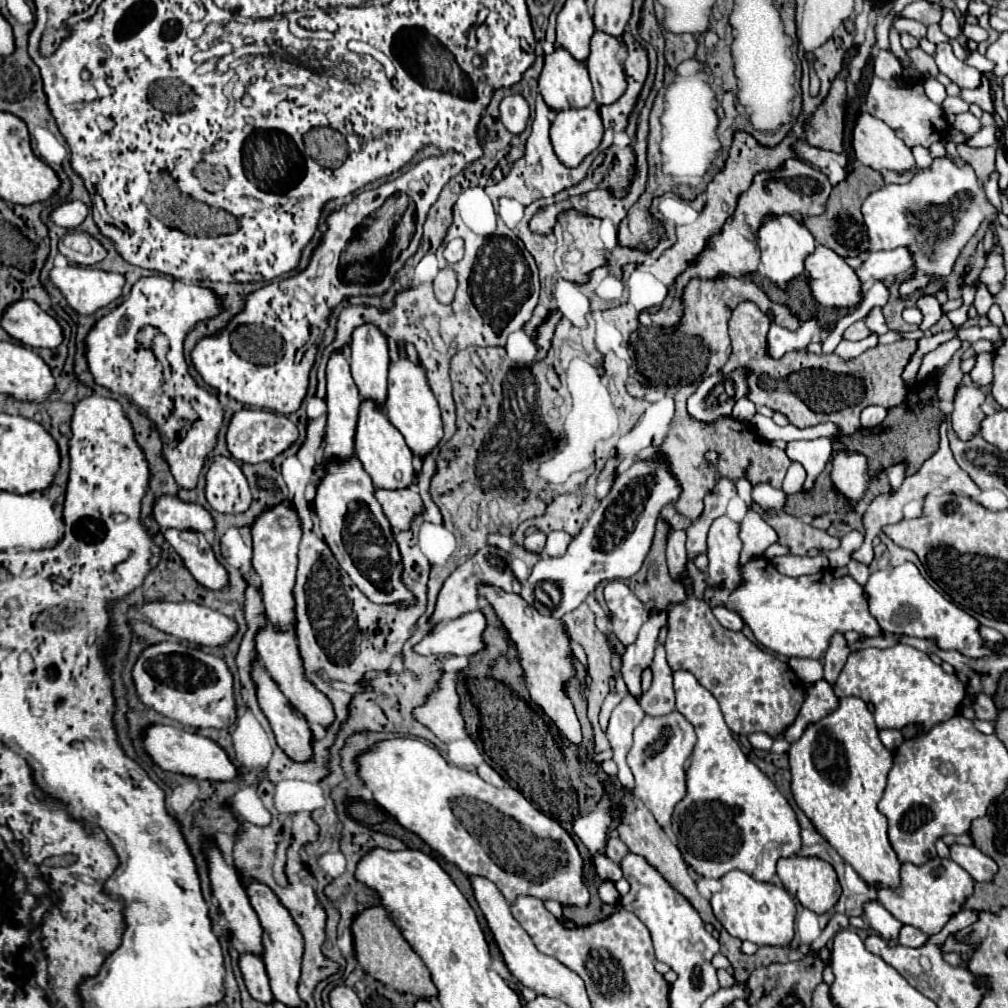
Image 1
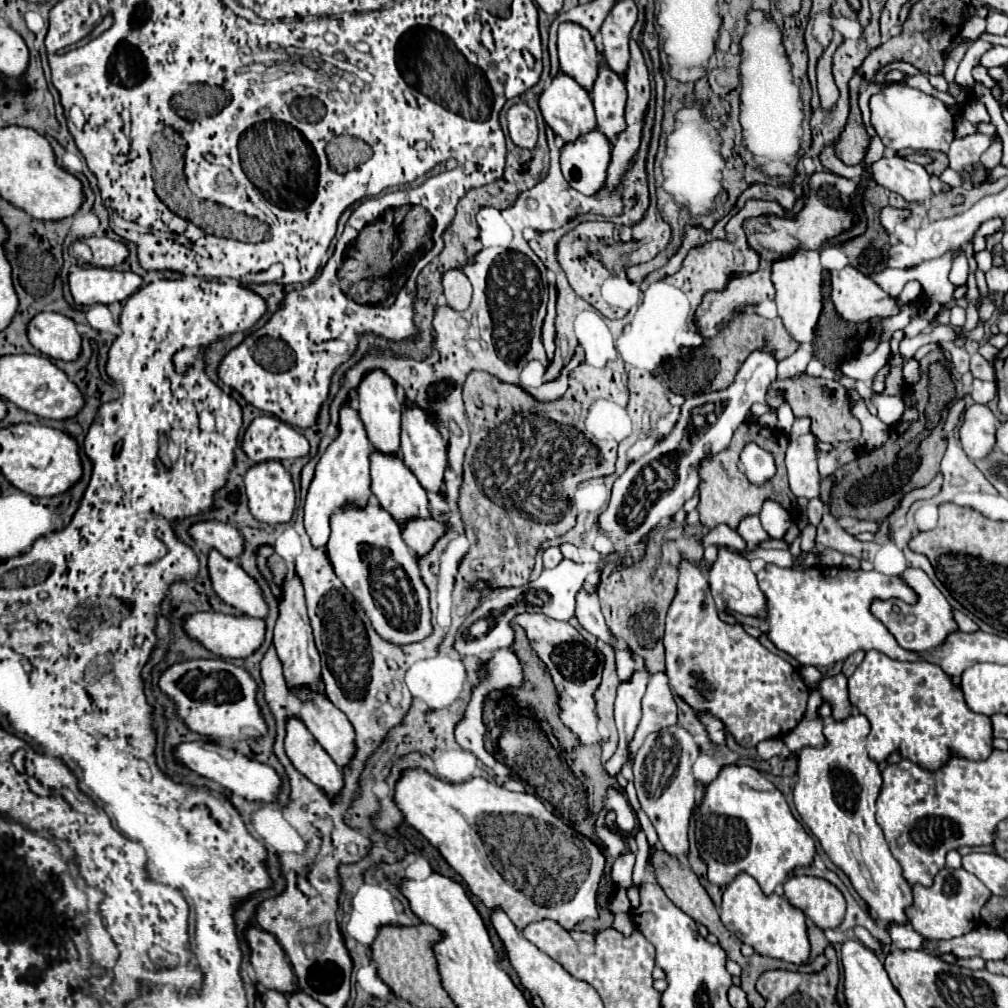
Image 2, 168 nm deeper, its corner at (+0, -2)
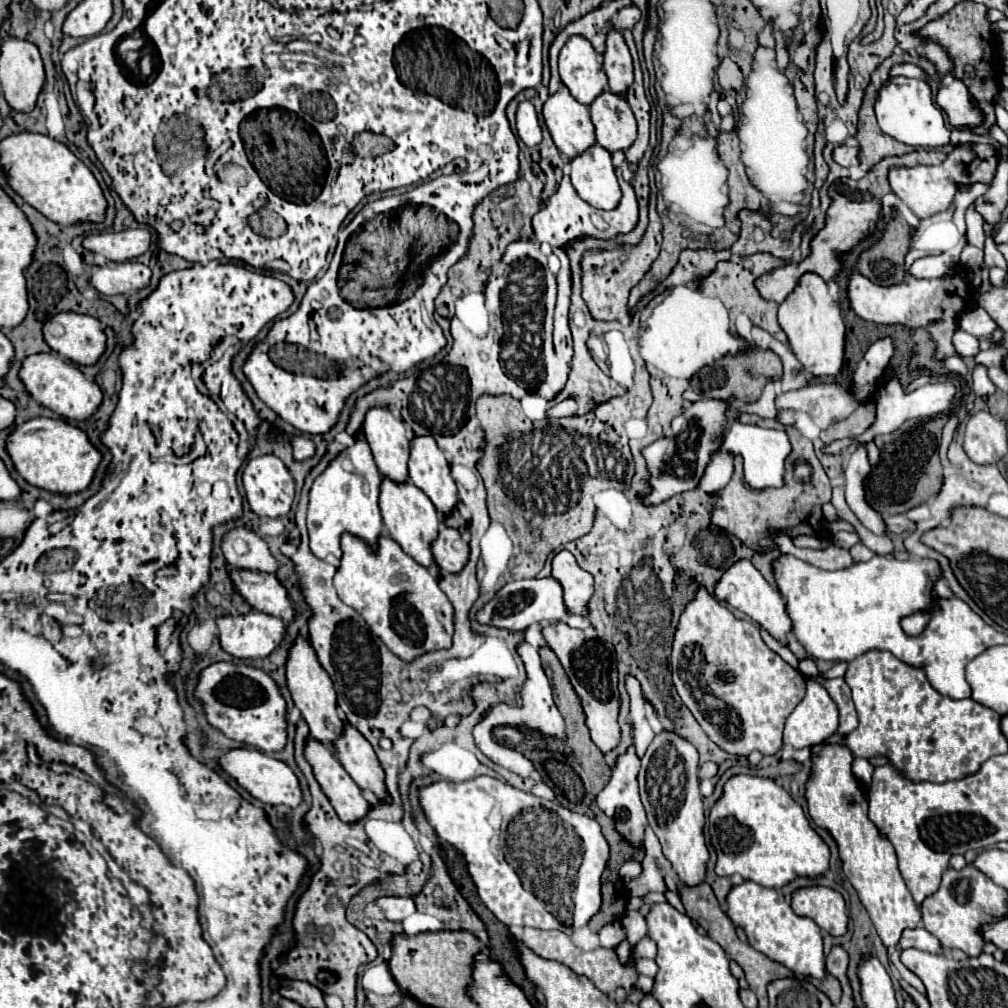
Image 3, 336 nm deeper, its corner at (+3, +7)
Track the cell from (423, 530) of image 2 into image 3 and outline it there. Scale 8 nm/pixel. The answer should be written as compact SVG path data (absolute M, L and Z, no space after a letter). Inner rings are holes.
M443 524L437 538L431 542L431 554L441 570L459 572L467 562L469 546L455 528Z

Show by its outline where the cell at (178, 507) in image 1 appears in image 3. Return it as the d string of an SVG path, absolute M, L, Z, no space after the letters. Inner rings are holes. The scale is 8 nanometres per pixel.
M241 526L233 528L223 536L223 556L235 568L275 572L277 560L271 556L267 544L253 530Z

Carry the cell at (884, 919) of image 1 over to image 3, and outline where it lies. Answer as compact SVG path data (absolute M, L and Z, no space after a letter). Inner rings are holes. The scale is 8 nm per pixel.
M907 928L907 930L903 930L901 938L917 950L925 950L925 952L933 952L933 954L943 952L941 942L933 934L929 934L925 928L913 928L913 930Z

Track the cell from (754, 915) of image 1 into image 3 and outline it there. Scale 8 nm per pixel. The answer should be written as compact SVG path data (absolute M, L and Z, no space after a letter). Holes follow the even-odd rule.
M745 880L743 884L733 886L727 894L727 916L735 926L743 928L749 944L771 960L785 964L795 974L811 978L825 976L827 970L823 964L823 938L819 926L807 916L797 916L779 890Z

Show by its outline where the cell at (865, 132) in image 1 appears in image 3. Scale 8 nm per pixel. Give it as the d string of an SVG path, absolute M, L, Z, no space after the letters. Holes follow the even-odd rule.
M973 144L971 148L957 146L943 164L939 166L893 166L889 168L889 184L891 190L909 206L909 210L919 216L927 218L937 212L943 212L951 206L957 186L971 186L975 182L989 182L995 176L995 168L999 162L999 152L987 144Z

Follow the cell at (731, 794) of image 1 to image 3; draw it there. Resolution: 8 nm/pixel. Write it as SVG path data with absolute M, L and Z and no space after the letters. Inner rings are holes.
M735 774L731 776L725 786L721 798L713 804L705 832L711 838L711 846L717 854L715 874L717 876L733 876L739 874L743 880L753 880L759 886L767 888L781 888L795 876L821 876L829 868L829 848L819 838L819 834L811 828L803 808L771 778L761 776L747 776Z

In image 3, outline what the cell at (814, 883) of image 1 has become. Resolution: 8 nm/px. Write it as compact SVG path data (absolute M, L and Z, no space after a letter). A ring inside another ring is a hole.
M827 886L797 888L791 896L791 908L799 916L809 916L831 936L841 936L847 930L847 908L843 896Z

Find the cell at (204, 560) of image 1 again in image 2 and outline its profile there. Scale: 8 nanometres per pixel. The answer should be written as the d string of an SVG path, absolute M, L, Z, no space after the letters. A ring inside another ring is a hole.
M212 551L212 553L208 555L208 571L210 571L210 579L212 579L212 585L214 585L214 591L218 593L218 597L220 597L224 603L236 607L238 611L242 611L242 613L248 615L248 617L260 617L260 619L268 617L268 605L266 605L266 599L264 599L264 595L262 595L260 585L258 585L256 579L250 577L236 561L226 559L226 557L220 555L218 551Z

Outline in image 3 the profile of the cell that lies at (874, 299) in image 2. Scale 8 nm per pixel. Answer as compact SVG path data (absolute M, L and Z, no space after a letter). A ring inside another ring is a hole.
M911 246L905 256L903 282L893 284L893 286L877 286L869 278L865 278L863 274L851 272L849 286L847 286L847 296L849 296L853 312L859 318L867 320L867 322L875 322L875 324L905 324L909 328L913 328L913 326L927 328L931 332L935 344L937 344L937 358L943 360L943 358L955 354L955 348L951 344L951 336L957 330L957 320L959 320L961 312L967 308L967 302L965 302L965 298L959 296L957 286L969 286L969 284L965 282L965 278L963 278L963 274L959 270L955 274L947 274L943 278L915 280L909 274L909 267L915 260L927 255L933 254L931 252L923 252L923 250L915 250Z

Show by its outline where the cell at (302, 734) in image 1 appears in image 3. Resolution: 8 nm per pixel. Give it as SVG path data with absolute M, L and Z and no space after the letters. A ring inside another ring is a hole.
M313 736L305 738L303 754L311 764L315 780L319 782L323 794L329 798L337 816L343 822L355 822L363 818L369 810L369 802L363 798L359 786L345 772L335 754Z

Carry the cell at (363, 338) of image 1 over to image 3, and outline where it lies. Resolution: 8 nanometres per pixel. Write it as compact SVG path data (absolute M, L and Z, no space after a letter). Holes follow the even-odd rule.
M371 406L365 414L363 434L383 476L403 482L407 478L409 438L403 422L389 406Z

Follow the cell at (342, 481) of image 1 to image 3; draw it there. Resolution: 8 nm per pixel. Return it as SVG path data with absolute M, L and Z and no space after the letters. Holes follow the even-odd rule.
M343 532L341 550L343 556L335 574L337 594L365 618L371 632L379 636L393 654L401 660L413 660L425 652L451 646L453 608L447 596L437 586L431 572L403 552L391 536L381 534L377 538L377 548L373 548L363 538ZM397 576L405 580L393 582ZM439 614L443 614L443 620L439 620Z

